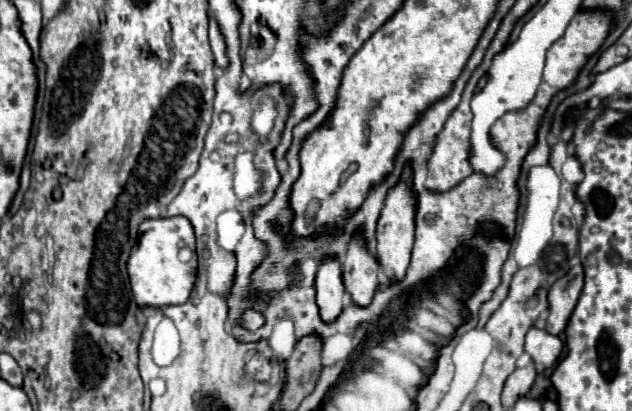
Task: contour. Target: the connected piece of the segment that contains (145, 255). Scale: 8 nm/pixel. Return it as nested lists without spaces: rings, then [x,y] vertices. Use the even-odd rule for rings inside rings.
[[[184,217],[146,219],[140,225],[138,243],[128,259],[128,277],[138,307],[164,307],[188,301],[198,265],[194,241],[194,229]],[[184,249],[188,249],[190,253],[186,259],[182,259]]]

